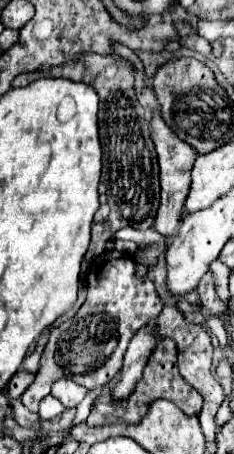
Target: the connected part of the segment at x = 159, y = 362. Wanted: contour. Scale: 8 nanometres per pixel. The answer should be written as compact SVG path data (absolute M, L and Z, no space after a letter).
M162 340L154 346L148 364L144 368L144 376L142 380L136 384L136 390L132 392L132 396L124 402L112 402L110 396L106 396L104 392L94 400L92 404L92 412L86 420L86 424L90 426L106 426L106 424L136 424L144 418L144 414L148 412L150 404L158 398L166 398L170 402L174 402L180 410L184 410L186 414L198 414L202 408L202 396L180 376L178 368L176 368L176 346L172 340Z

